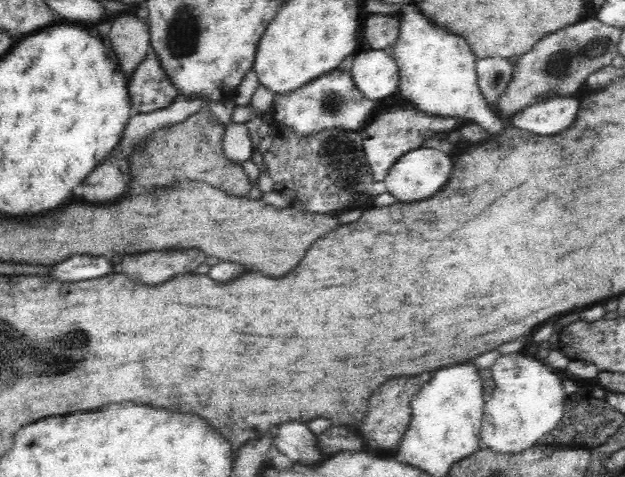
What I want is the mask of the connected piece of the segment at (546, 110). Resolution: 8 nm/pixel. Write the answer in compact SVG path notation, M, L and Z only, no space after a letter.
M551 94L534 100L511 117L511 125L535 135L553 135L569 129L578 115L580 100L575 96Z

